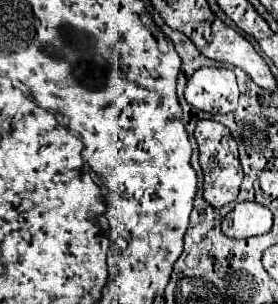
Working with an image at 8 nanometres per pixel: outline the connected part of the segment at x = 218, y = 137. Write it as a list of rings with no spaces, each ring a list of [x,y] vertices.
[[[212,119],[198,121],[194,137],[200,149],[200,167],[204,171],[204,199],[216,209],[224,207],[230,201],[236,201],[242,183],[242,169],[238,163],[238,145],[234,143],[234,137],[224,129],[224,125]]]

